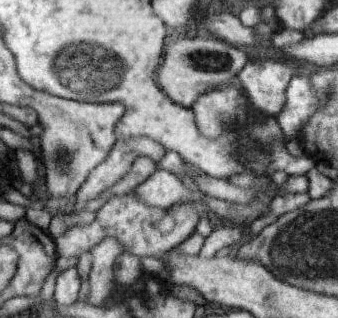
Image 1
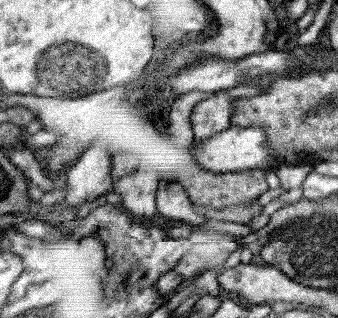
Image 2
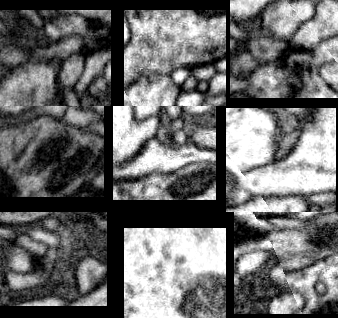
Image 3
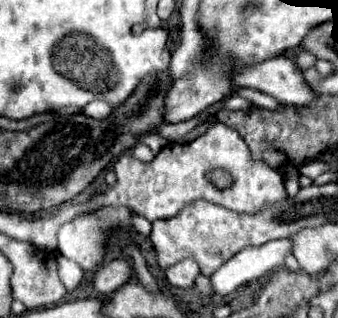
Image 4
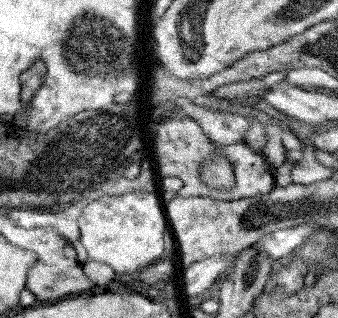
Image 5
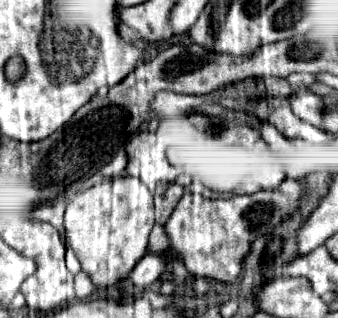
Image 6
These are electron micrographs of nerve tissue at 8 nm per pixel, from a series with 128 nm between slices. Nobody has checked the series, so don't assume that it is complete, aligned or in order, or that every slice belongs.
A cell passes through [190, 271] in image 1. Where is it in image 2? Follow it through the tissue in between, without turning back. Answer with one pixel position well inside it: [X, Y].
[261, 284]

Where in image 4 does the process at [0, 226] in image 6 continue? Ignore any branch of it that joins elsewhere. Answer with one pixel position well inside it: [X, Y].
[36, 282]

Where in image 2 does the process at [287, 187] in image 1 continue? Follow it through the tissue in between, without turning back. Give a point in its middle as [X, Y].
[291, 175]

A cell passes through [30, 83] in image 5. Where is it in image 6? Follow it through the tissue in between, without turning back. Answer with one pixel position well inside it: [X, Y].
[15, 70]

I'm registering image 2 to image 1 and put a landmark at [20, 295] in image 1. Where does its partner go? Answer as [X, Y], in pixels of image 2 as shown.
[37, 301]

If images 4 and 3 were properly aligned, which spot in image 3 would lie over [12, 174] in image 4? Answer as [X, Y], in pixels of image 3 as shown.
[5, 180]

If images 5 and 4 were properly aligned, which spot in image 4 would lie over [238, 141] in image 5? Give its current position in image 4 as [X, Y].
[253, 141]

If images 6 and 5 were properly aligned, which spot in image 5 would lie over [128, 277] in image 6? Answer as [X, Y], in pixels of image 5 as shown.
[158, 273]

